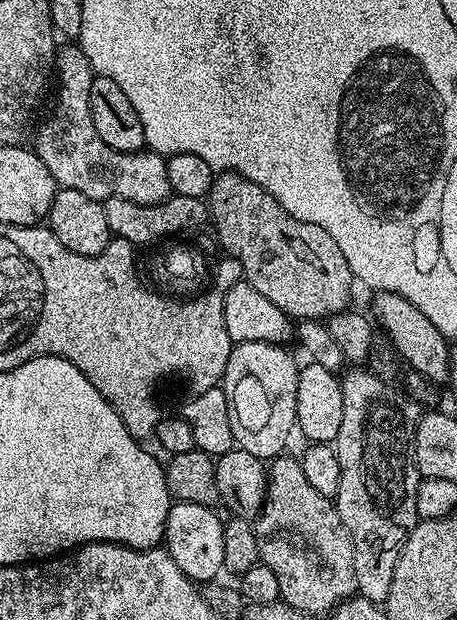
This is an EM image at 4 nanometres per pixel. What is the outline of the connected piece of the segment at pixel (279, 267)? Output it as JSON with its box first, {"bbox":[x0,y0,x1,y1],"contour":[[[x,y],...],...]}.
{"bbox":[207,171,351,321],"contour":[[[232,171],[222,172],[214,176],[213,185],[207,194],[207,204],[211,226],[221,240],[224,252],[230,257],[239,259],[241,276],[249,282],[259,295],[267,295],[275,307],[279,307],[291,319],[321,321],[350,308],[349,281],[351,274],[347,267],[347,259],[343,259],[343,251],[323,227],[315,227],[315,223],[303,223],[303,219],[295,219],[283,211],[283,207],[259,183],[251,183],[251,179],[239,176]]]}

